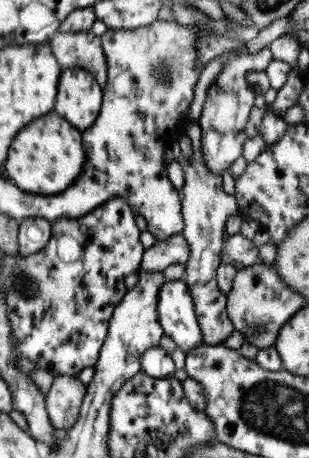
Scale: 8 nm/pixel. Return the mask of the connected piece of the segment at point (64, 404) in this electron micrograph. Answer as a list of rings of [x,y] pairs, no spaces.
[[[56,376],[45,396],[45,410],[56,429],[69,428],[79,411],[84,385],[76,376]]]

